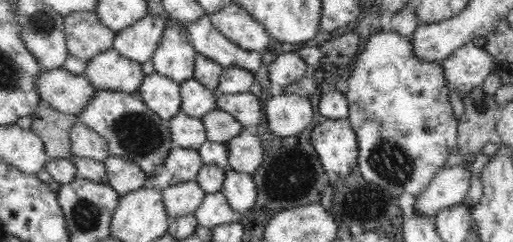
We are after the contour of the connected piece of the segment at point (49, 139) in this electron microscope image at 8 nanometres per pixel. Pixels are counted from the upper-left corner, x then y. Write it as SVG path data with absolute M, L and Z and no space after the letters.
M41 104L30 115L30 130L44 143L48 157L68 159L72 155L70 131L78 121L78 116L61 113L47 104Z

